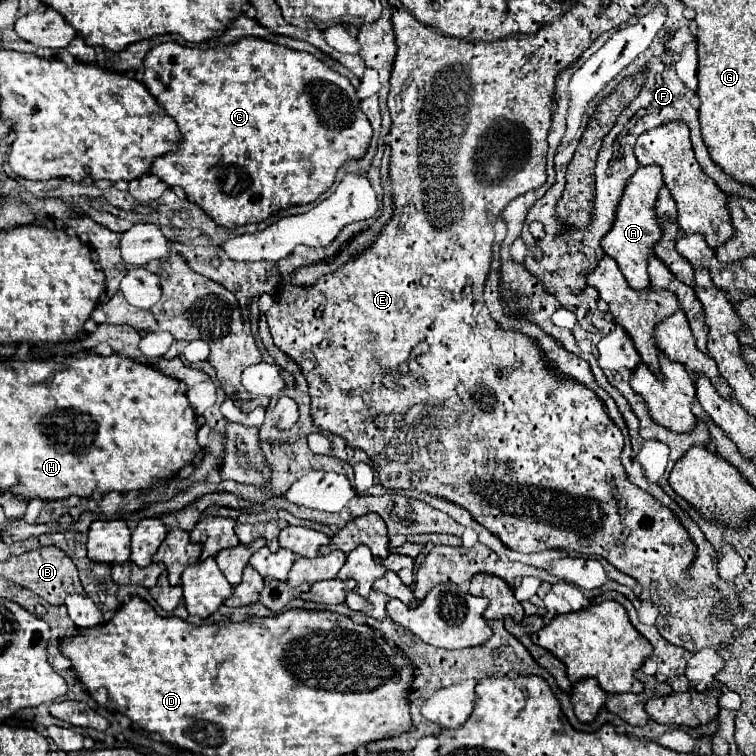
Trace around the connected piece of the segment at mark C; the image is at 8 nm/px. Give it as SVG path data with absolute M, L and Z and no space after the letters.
M245 36L237 40L235 44L227 46L215 46L215 48L191 48L191 46L181 46L177 42L163 42L153 46L145 60L143 60L143 84L147 90L155 96L155 100L165 108L165 112L175 118L181 140L177 142L177 150L167 152L159 158L153 160L151 164L151 174L159 176L167 186L181 186L187 194L187 198L195 204L199 204L217 224L225 228L235 228L251 222L261 222L267 220L273 212L287 208L291 204L307 204L317 200L335 180L335 174L339 166L347 160L361 158L369 146L373 128L367 120L367 116L359 108L359 98L355 94L355 88L349 84L349 80L331 68L327 68L321 60L317 60L313 54L307 52L297 52L285 46L277 46L269 40L257 40L257 36Z

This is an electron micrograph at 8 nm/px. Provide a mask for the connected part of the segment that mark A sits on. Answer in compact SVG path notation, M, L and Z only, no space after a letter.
M639 166L625 184L611 230L601 240L601 248L605 250L605 254L619 264L623 276L635 290L643 290L649 286L647 256L653 254L653 244L661 236L657 216L655 216L655 200L661 186L663 186L663 178L657 166Z

